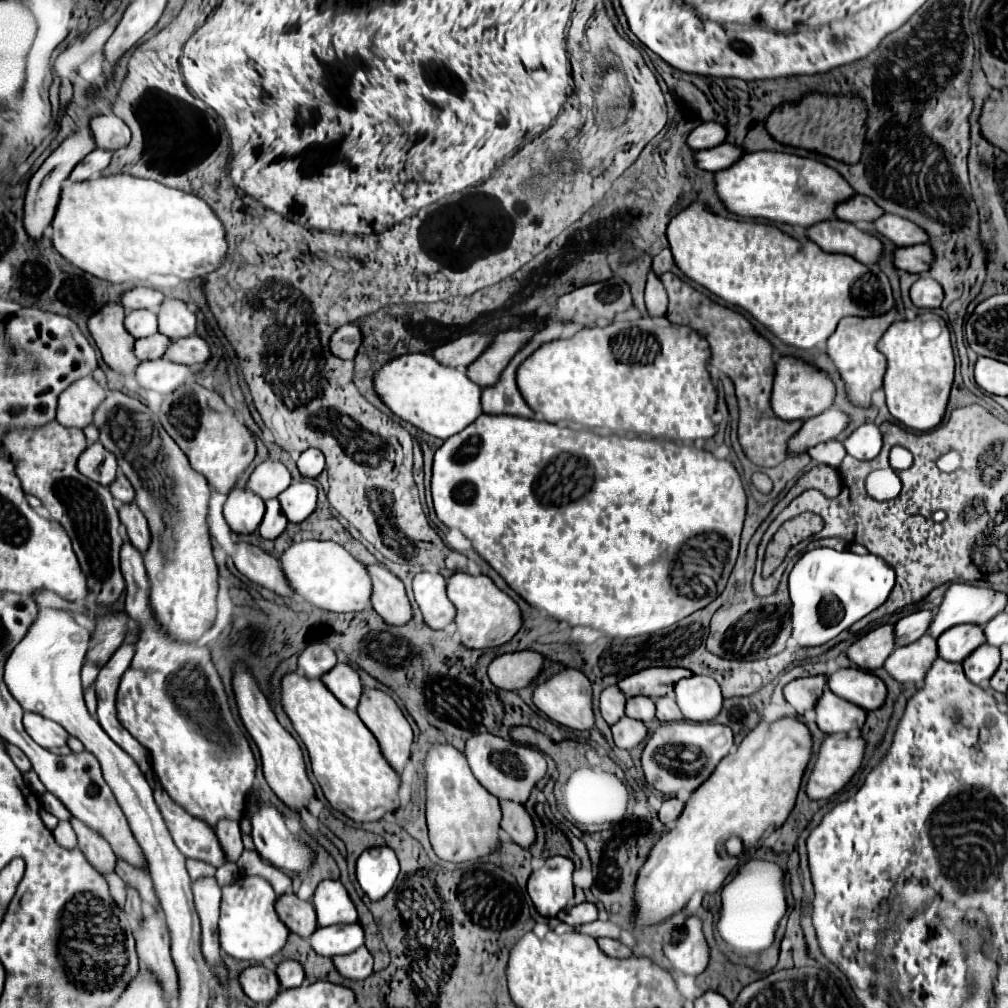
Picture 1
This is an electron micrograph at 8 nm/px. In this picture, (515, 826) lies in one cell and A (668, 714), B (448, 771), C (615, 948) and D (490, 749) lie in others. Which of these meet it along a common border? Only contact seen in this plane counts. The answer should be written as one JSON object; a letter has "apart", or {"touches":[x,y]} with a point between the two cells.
{"A":"apart","B":{"touches":[501,815]},"C":"apart","D":{"touches":[512,800]}}

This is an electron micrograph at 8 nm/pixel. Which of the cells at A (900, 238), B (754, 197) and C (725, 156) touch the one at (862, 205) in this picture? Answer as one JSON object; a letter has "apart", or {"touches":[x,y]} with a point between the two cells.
{"A":{"touches":[876,218]},"B":{"touches":[841,201]},"C":"apart"}

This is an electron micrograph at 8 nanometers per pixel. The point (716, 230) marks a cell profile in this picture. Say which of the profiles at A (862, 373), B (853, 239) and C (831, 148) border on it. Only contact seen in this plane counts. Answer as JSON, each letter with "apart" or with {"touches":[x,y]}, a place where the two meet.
{"A":{"touches":[858,317]},"B":{"touches":[840,253]},"C":"apart"}

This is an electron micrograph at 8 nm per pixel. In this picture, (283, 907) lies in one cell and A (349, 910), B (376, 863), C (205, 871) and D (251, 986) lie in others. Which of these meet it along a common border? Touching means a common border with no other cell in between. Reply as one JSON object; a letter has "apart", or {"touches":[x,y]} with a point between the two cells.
{"A":{"touches":[315,914]},"B":"apart","C":"apart","D":"apart"}

